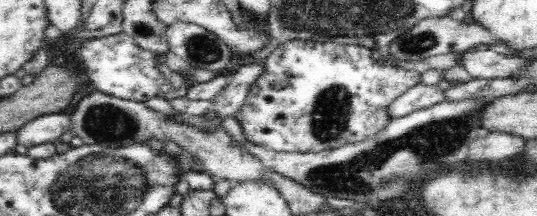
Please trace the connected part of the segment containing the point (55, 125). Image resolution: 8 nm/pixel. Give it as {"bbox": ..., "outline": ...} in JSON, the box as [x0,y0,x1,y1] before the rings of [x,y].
{"bbox":[16,114,71,148],"outline":[[[43,114],[17,130],[16,145],[20,144],[20,146],[30,148],[39,144],[52,143],[71,128],[71,120],[67,114]]]}

